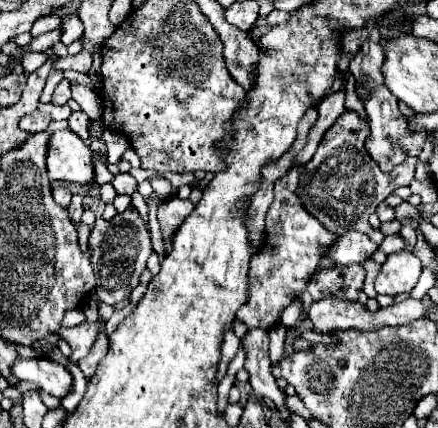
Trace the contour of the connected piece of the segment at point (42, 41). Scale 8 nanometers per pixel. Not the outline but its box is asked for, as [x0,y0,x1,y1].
[22,25,64,53]

